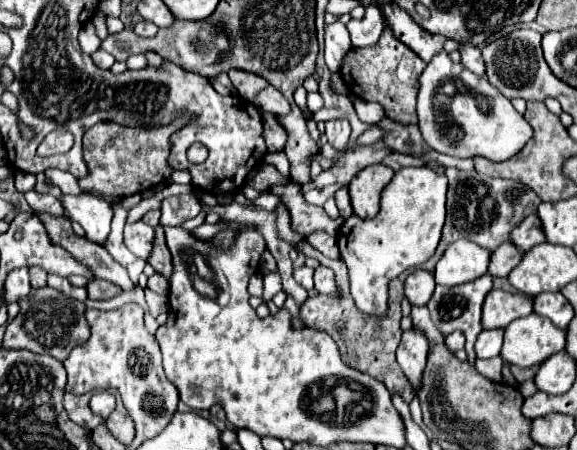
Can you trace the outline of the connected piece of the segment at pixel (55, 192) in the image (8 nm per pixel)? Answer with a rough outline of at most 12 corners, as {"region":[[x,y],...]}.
{"region":[[44,173],[36,174],[35,190],[59,198],[61,190],[45,182]]}

